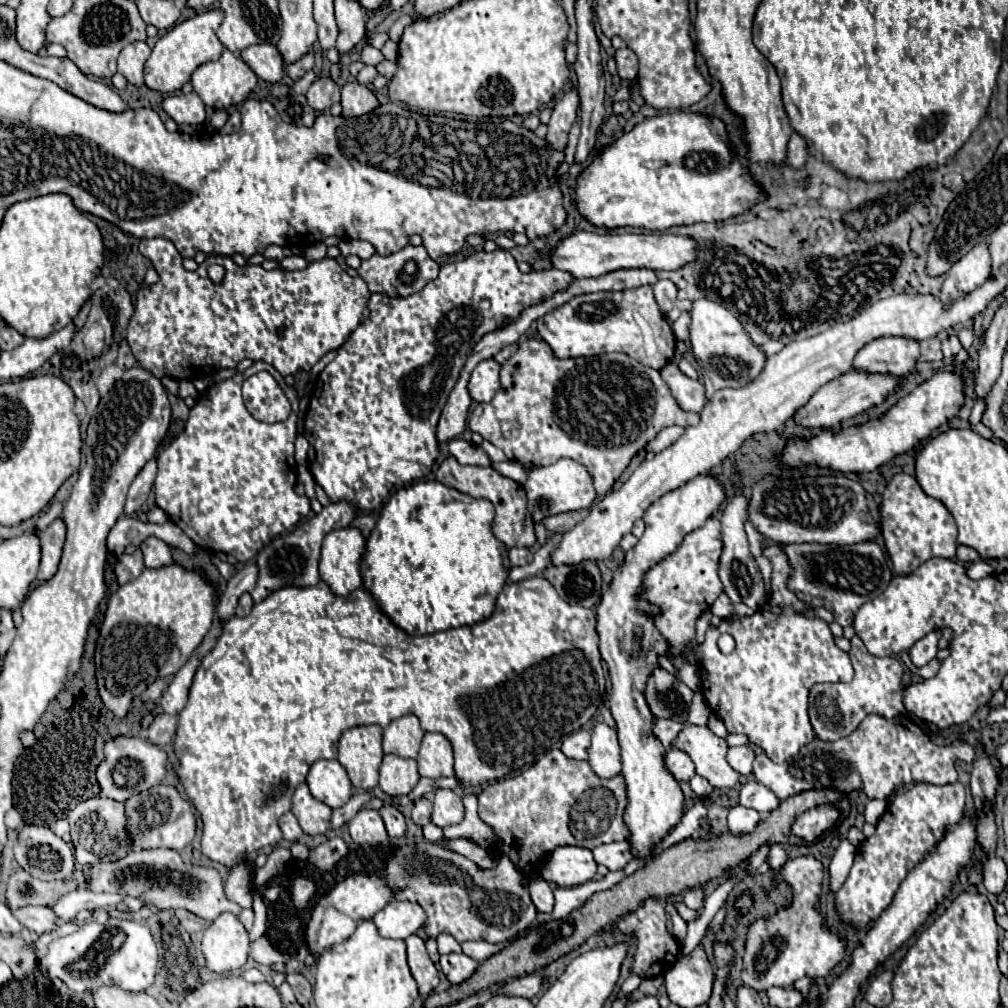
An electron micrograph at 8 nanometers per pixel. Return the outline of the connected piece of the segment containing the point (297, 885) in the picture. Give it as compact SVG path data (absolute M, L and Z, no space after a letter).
M296 879L292 885L292 909L304 909L314 893L314 883L308 879Z

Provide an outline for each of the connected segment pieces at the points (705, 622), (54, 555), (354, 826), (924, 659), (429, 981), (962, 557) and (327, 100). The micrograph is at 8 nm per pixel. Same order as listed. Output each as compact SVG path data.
M704 611L704 613L698 617L698 621L696 621L696 641L698 641L698 643L702 643L704 633L706 633L706 629L710 627L710 617L712 617L712 613L710 613L710 611Z
M56 519L50 527L46 527L40 533L40 541L42 541L42 561L40 561L40 571L38 571L40 581L52 579L52 575L56 573L60 557L62 557L64 537L66 537L66 527L62 519Z
M360 809L358 815L348 823L350 837L358 845L382 845L388 843L388 833L378 811Z
M934 631L934 633L928 633L926 637L922 637L910 651L910 659L916 667L924 667L928 661L932 661L938 653L938 639L940 639L940 631Z
M410 935L406 939L408 945L408 965L412 971L412 977L418 983L420 997L428 997L438 987L438 971L430 957L426 955L424 941L418 935Z
M958 545L958 553L956 553L956 559L962 561L962 563L972 563L972 561L978 561L980 555L972 549L972 547L966 547L966 545Z
M320 77L306 91L306 99L312 109L326 111L340 101L340 87L330 77Z

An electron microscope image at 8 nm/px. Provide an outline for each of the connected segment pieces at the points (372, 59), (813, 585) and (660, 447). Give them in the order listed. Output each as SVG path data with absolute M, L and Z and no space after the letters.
M366 45L366 47L362 47L362 51L360 51L360 61L366 63L366 65L378 65L380 61L384 61L384 55L382 55L380 49L374 49L374 47Z
M862 541L846 547L802 543L802 545L782 545L782 549L786 551L790 565L794 567L794 577L790 577L788 587L802 601L808 601L810 597L810 603L814 607L824 605L826 609L830 609L834 619L842 627L852 625L856 611L864 603L876 599L892 579L886 557L874 541Z
M666 427L666 429L662 429L648 445L646 445L646 451L652 451L652 453L660 453L660 451L664 451L666 447L670 447L680 435L684 433L684 427Z

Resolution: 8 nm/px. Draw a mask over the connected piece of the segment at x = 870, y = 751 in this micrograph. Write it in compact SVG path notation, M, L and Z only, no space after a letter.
M868 715L854 733L838 741L814 739L808 743L800 757L788 759L784 763L772 763L764 753L754 759L754 777L770 787L780 801L810 789L838 789L842 793L864 791L870 799L890 799L904 785L932 783L932 785L952 785L958 781L954 761L962 759L972 763L976 751L966 743L954 743L950 747L940 747L930 741L930 737L908 717L894 717L892 721Z

